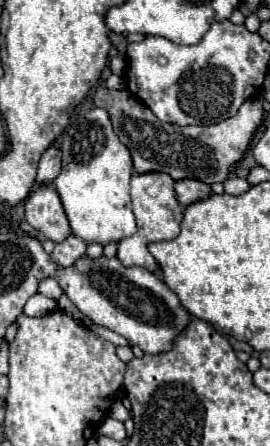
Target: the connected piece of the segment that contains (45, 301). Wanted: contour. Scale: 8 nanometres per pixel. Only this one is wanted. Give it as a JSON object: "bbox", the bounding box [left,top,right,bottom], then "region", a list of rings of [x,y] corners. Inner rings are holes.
{"bbox":[24,294,58,316],"region":[[[34,294],[28,302],[36,302],[34,306],[36,308],[24,308],[24,312],[26,314],[30,314],[30,316],[44,316],[44,314],[48,314],[48,312],[54,312],[56,308],[58,308],[58,302],[56,300],[52,300],[52,298],[46,298],[46,296],[42,296],[42,294]]]}

